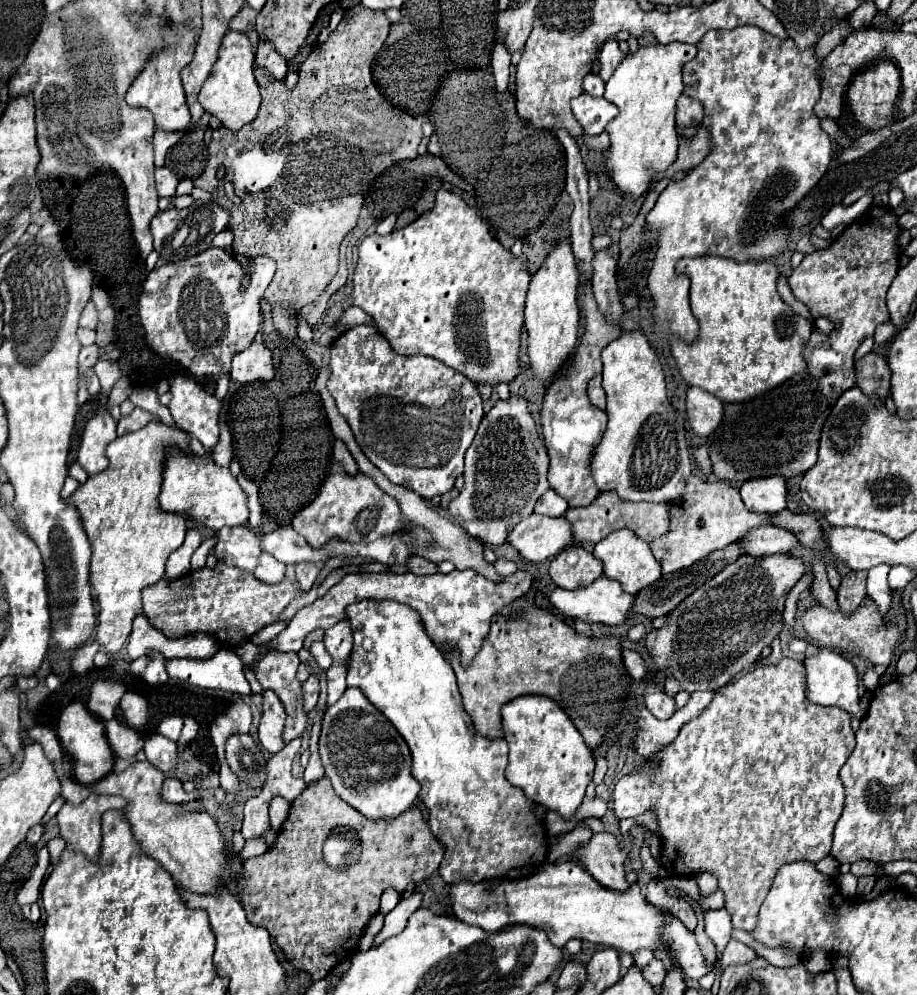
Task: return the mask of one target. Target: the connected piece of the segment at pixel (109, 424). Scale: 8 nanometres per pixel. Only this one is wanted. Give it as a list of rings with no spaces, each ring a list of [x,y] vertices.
[[[108,411],[96,413],[86,423],[78,449],[78,463],[88,475],[96,475],[108,467],[104,451],[112,439],[116,439],[116,421]]]

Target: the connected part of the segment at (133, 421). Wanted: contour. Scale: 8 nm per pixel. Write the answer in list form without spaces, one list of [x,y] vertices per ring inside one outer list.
[[[134,409],[132,415],[120,419],[120,423],[118,423],[118,435],[126,435],[130,431],[138,431],[146,423],[150,423],[150,421],[158,421],[158,417],[148,413],[148,411],[144,411],[144,409]]]

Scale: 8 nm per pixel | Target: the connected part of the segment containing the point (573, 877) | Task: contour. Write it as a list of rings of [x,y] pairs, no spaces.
[[[574,861],[542,865],[538,871],[522,879],[486,879],[480,883],[460,881],[450,885],[448,899],[458,921],[476,925],[488,933],[498,933],[512,925],[532,925],[544,929],[550,943],[556,947],[564,947],[570,939],[584,939],[628,953],[642,947],[654,951],[658,945],[668,947],[670,943],[670,953],[678,959],[686,977],[700,979],[710,973],[694,935],[678,919],[648,905],[636,883],[624,893],[604,889],[588,871],[584,871],[584,867],[580,867],[580,863]]]

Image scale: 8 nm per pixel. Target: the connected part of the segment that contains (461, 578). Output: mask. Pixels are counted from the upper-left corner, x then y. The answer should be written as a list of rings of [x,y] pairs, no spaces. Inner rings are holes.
[[[452,571],[452,573],[436,573],[436,575],[412,575],[412,573],[364,573],[364,575],[346,575],[340,583],[336,583],[328,593],[316,599],[312,605],[300,609],[292,621],[266,645],[266,651],[300,651],[304,645],[304,637],[314,629],[328,629],[344,619],[344,611],[352,603],[360,603],[364,599],[370,601],[396,601],[416,609],[426,625],[430,639],[436,641],[438,649],[446,655],[450,651],[460,651],[462,665],[468,665],[472,655],[478,653],[482,641],[490,629],[490,619],[496,615],[506,603],[528,593],[532,585],[532,575],[528,571],[518,571],[506,577],[500,583],[488,581],[486,577],[474,571]]]

